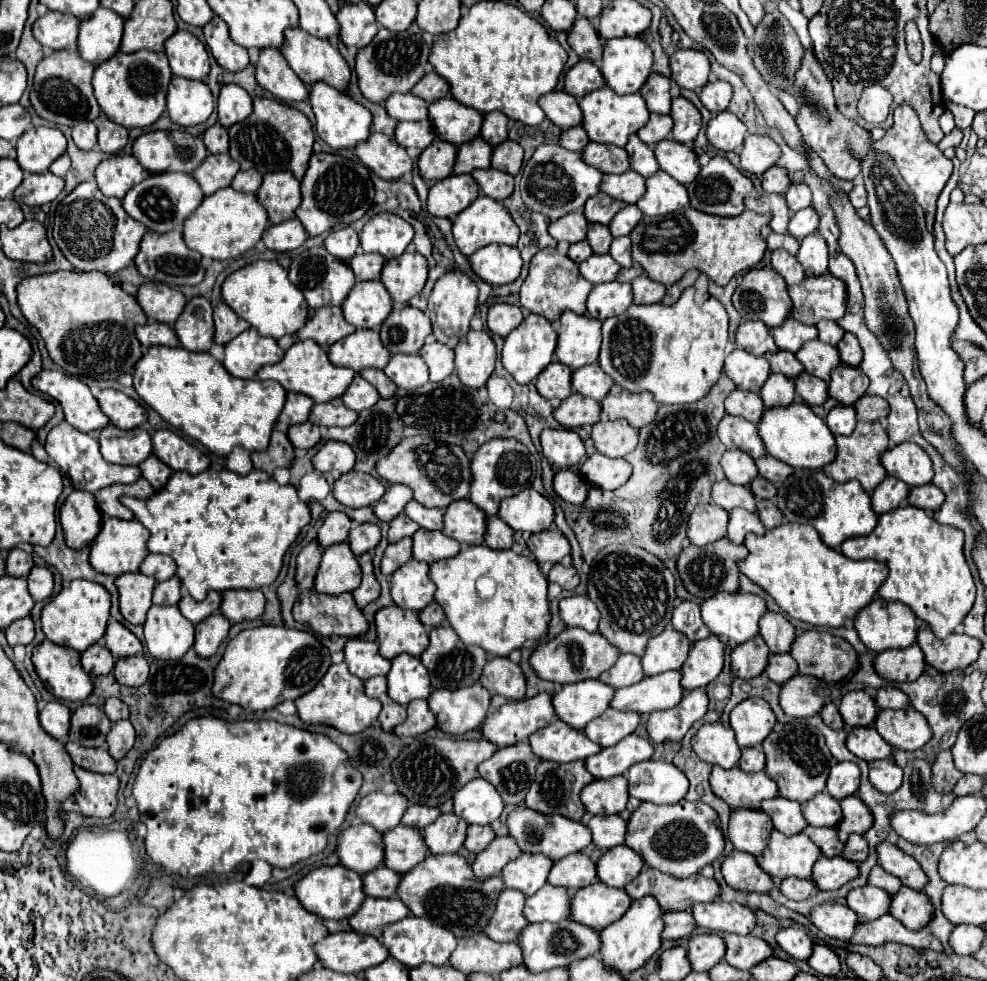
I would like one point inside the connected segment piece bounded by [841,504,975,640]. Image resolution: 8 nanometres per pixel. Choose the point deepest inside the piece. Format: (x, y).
(927, 568)

